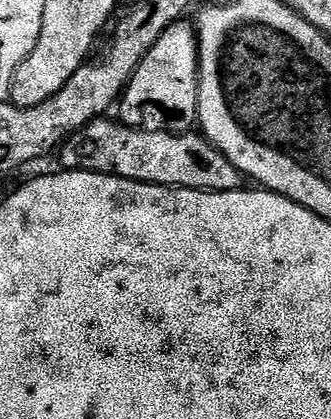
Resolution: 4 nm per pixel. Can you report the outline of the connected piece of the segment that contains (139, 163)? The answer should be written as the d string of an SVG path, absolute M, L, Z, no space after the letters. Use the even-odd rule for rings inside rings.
M112 117L95 119L90 125L78 129L59 148L59 166L65 171L89 171L122 177L139 183L153 183L159 187L185 187L195 191L239 191L245 186L245 176L230 165L228 158L200 133L171 135L165 131L139 131Z

